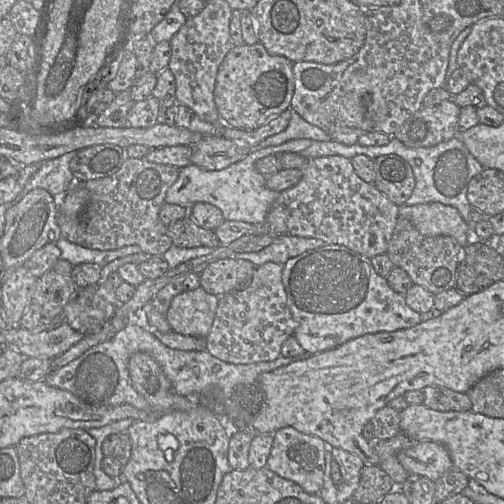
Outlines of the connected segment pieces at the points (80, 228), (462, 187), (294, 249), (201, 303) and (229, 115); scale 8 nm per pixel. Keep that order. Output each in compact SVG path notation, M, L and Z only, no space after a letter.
M128 158L115 174L85 182L84 186L89 191L90 200L83 214L78 218L69 218L60 213L57 215L61 237L89 249L108 251L138 246L144 254L163 256L173 242L167 234L167 227L159 218L159 212L168 189L179 177L179 170L174 166L149 162L145 158Z
M459 136L432 147L420 148L409 148L394 137L391 138L388 144L383 146L362 146L359 143L345 145L332 140L326 142L314 141L309 148L299 154L307 159L335 155L352 159L357 155L366 155L373 160L384 155L398 155L409 163L416 182L411 196L404 205L413 206L432 202L450 205L458 210L464 221L472 229L473 224L470 220L470 203L467 200L467 189L471 179L485 168L468 151Z
M281 235L277 236L273 243L260 251L233 253L230 258L247 260L256 267L267 262L284 265L288 259L324 245L326 243L317 238Z
M201 286L192 291L184 291L177 295L165 314L165 318L172 328L172 331L187 336L206 338L211 330L219 297L207 293Z
M260 43L233 46L218 69L214 101L221 121L232 128L252 131L291 108L294 93L293 62L271 55Z

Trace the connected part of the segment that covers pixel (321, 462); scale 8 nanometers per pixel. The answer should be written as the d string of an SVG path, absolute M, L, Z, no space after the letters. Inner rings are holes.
M284 427L273 435L273 445L266 467L282 478L293 481L309 494L319 494L324 483L327 444L292 427Z

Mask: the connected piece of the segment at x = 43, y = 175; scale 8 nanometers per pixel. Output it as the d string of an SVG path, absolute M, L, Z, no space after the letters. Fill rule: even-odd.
M77 151L68 152L57 158L40 163L39 170L26 183L18 200L34 189L44 189L59 199L74 183L70 162Z

